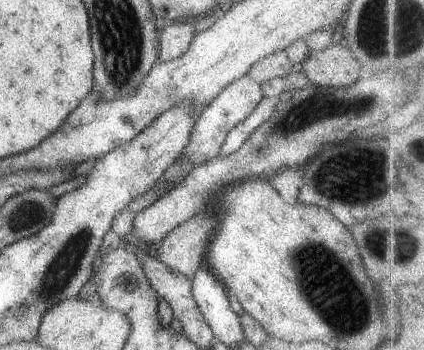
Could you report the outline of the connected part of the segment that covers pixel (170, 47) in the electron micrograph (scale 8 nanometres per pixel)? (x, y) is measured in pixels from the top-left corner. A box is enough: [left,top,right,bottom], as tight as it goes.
[156,20,196,63]

